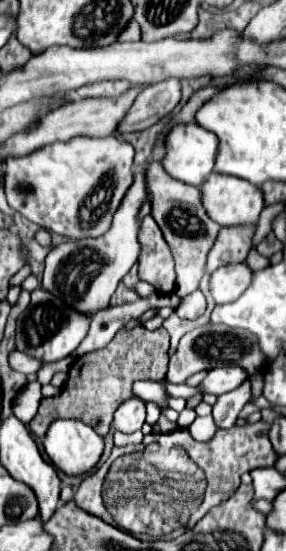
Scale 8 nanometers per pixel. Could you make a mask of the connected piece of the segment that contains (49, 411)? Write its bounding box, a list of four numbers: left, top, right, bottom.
[30,325,168,439]

